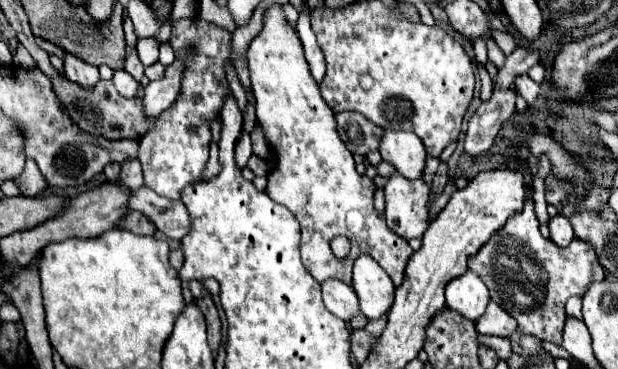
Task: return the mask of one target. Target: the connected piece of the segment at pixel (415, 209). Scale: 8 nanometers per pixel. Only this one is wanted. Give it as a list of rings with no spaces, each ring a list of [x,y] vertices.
[[[395,172],[385,186],[387,226],[405,240],[421,238],[429,226],[429,186],[419,180],[407,180]]]

